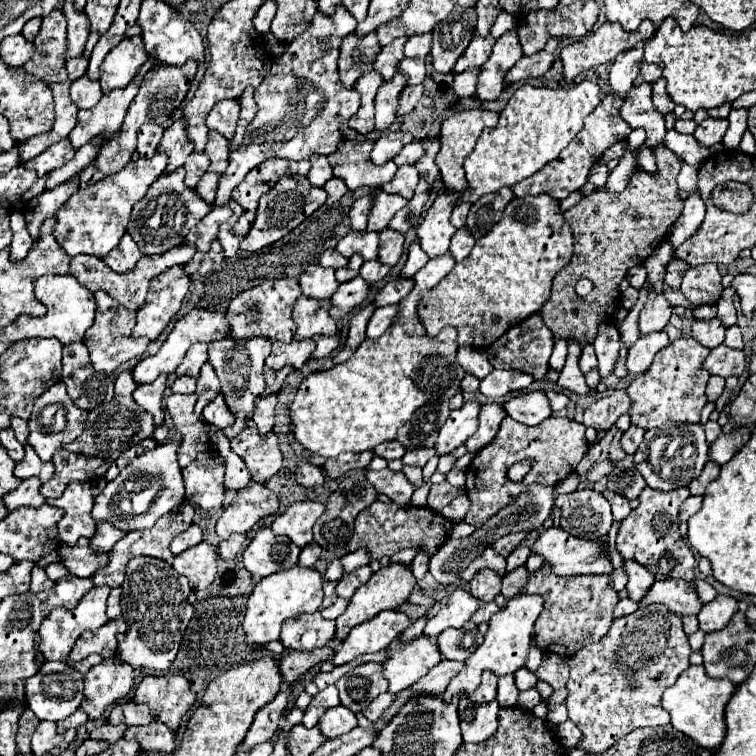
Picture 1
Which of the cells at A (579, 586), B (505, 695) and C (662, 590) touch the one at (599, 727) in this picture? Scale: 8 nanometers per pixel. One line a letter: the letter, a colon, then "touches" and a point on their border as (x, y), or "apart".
A: touches (593, 642)
B: apart
C: touches (664, 605)

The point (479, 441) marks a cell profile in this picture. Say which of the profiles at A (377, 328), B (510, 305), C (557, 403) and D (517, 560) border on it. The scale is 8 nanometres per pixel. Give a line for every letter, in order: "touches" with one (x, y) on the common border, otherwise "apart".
A: apart
B: apart
C: apart
D: apart

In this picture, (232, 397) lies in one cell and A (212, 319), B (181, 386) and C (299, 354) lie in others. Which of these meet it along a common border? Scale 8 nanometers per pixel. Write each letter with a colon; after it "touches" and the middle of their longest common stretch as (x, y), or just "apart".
A: touches (218, 340)
B: apart
C: touches (268, 354)

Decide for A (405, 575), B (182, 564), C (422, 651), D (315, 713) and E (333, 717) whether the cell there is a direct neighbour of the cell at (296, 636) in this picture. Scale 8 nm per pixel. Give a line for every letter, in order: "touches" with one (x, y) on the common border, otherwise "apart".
A: touches (335, 631)
B: apart
C: apart
D: apart
E: apart

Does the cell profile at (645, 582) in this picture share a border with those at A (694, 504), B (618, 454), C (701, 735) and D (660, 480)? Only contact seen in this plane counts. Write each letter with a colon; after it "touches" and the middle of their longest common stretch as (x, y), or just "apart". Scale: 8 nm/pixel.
A: apart
B: apart
C: apart
D: apart

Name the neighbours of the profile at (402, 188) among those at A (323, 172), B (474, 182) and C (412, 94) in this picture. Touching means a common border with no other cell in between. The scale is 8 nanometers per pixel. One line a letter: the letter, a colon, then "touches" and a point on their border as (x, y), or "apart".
A: apart
B: apart
C: apart

